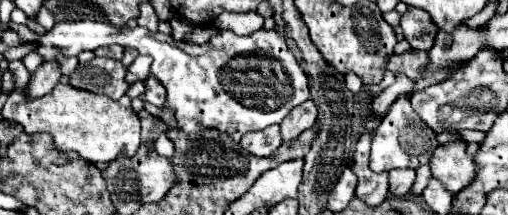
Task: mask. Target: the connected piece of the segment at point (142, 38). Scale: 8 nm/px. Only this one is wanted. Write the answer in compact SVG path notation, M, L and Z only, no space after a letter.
M80 19L80 21L58 21L50 31L42 33L38 41L32 43L32 51L44 57L44 61L56 59L60 53L64 57L78 55L80 51L94 51L98 47L110 47L110 45L122 45L122 47L132 47L142 55L150 55L152 61L152 75L166 87L168 97L164 103L164 109L172 109L178 129L184 133L202 133L206 129L216 129L220 133L226 133L238 143L242 135L248 131L260 131L272 123L282 123L282 119L298 105L310 99L308 91L308 77L296 63L296 57L292 51L286 47L286 41L282 35L276 31L254 31L252 35L236 35L230 29L218 31L216 35L210 37L208 43L196 45L188 41L176 41L170 35L164 33L152 33L144 27L114 27L110 23L100 23L100 21L90 21L90 19Z

